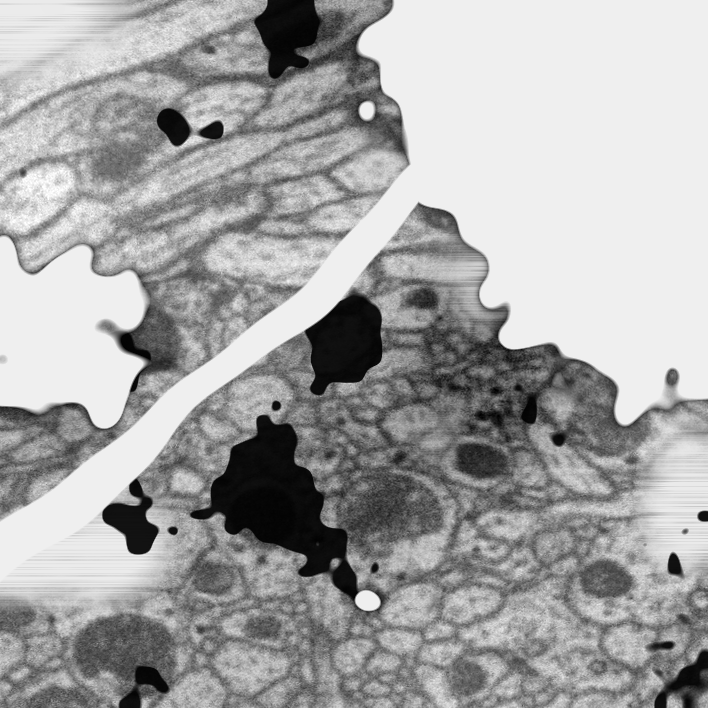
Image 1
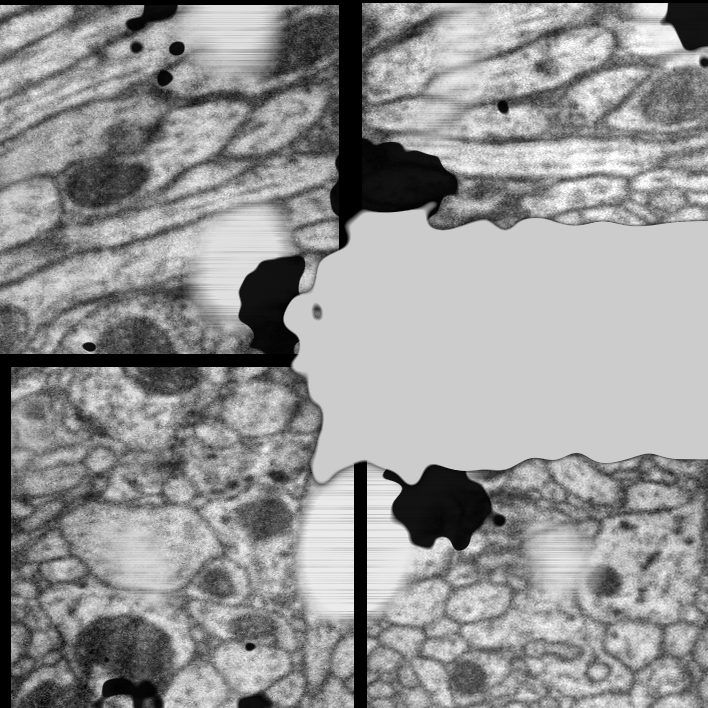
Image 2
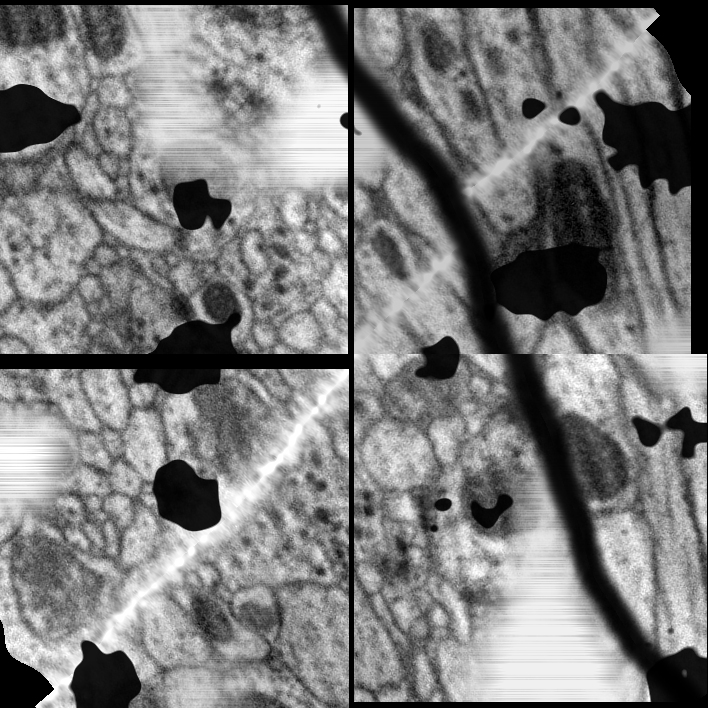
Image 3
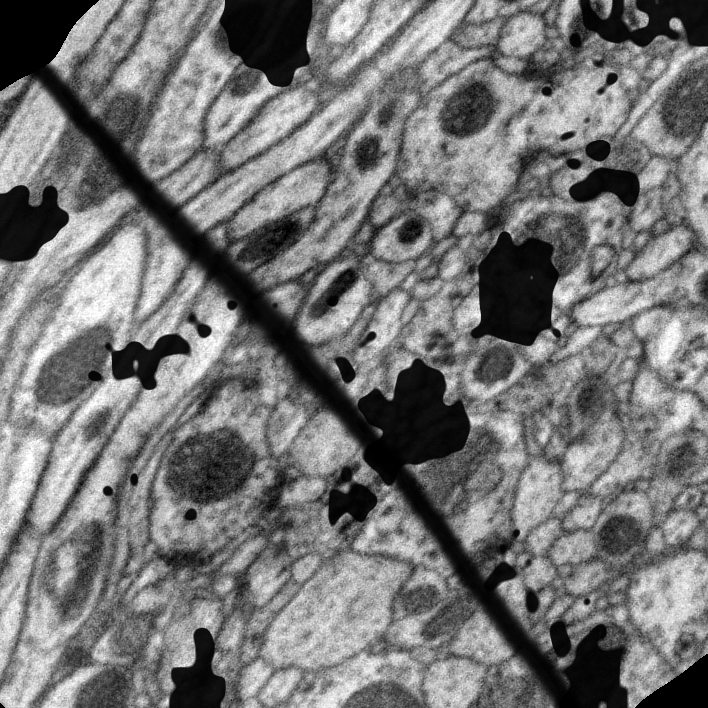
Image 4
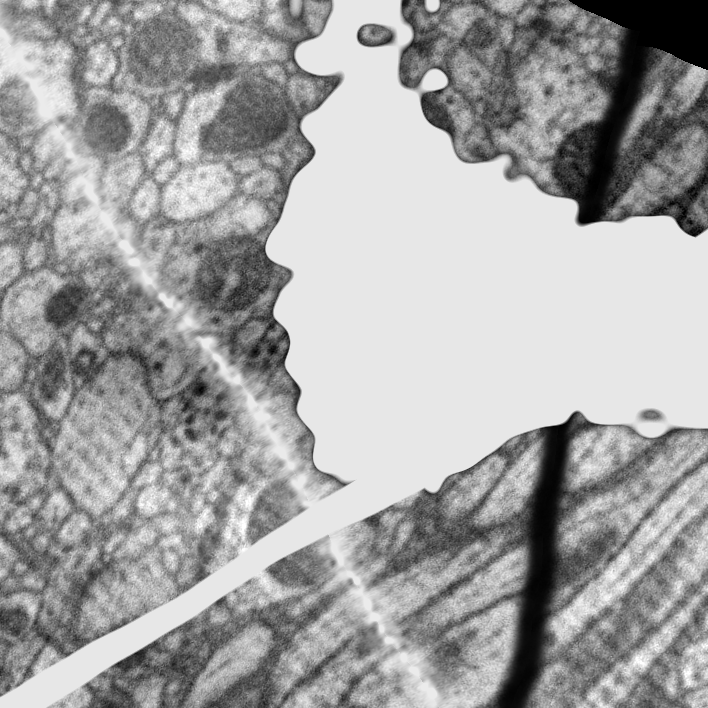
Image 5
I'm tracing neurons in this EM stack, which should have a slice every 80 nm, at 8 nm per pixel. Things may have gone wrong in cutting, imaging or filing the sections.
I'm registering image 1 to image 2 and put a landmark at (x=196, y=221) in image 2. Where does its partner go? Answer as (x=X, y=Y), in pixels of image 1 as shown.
(x=201, y=207)

